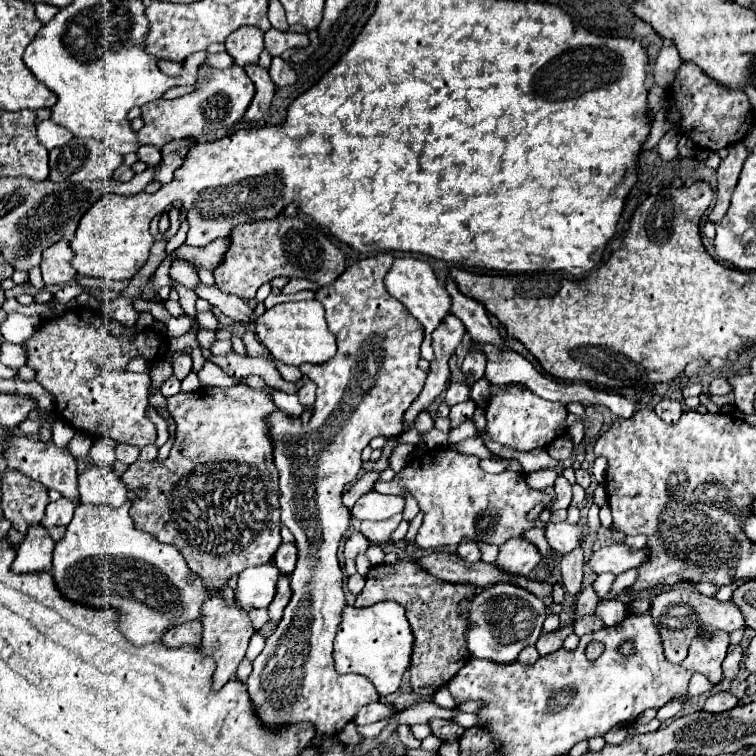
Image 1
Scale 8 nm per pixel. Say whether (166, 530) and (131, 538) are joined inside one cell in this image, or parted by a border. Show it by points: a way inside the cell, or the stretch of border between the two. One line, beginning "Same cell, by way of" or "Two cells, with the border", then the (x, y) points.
Two cells, with the border (130, 511), (130, 516), (134, 520), (137, 529), (150, 533), (150, 536), (159, 540), (162, 544), (175, 546), (181, 554)

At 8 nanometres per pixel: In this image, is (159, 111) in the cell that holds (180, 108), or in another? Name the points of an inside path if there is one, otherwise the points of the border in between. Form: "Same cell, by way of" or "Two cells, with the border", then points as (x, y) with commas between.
Same cell, by way of (169, 111)

